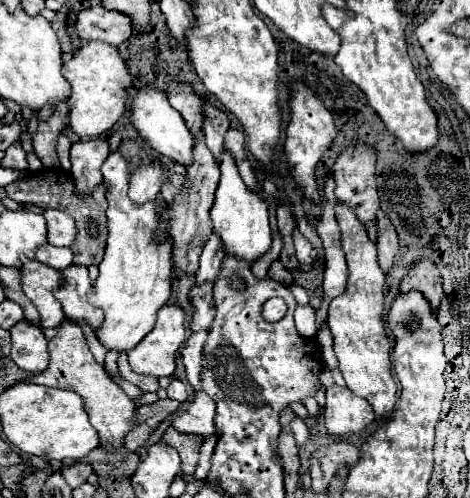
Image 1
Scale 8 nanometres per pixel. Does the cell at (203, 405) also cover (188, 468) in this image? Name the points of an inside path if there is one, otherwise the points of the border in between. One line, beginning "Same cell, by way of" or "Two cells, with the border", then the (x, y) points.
Two cells, with the border (172, 426), (176, 430), (179, 430), (182, 434), (196, 435), (202, 438), (203, 441)

